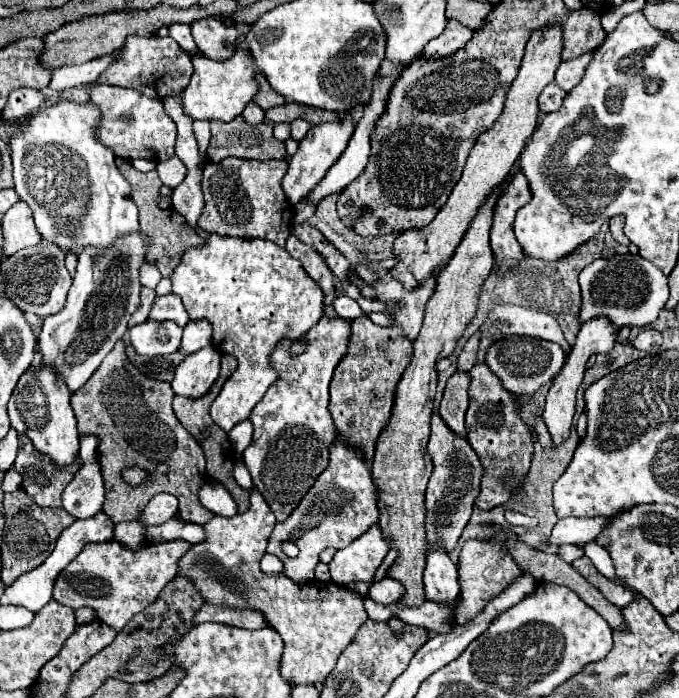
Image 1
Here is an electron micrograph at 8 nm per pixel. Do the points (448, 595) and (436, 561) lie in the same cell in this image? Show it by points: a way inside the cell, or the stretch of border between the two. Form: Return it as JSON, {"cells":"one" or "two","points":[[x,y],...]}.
{"cells":"one","points":[[440,583]]}

